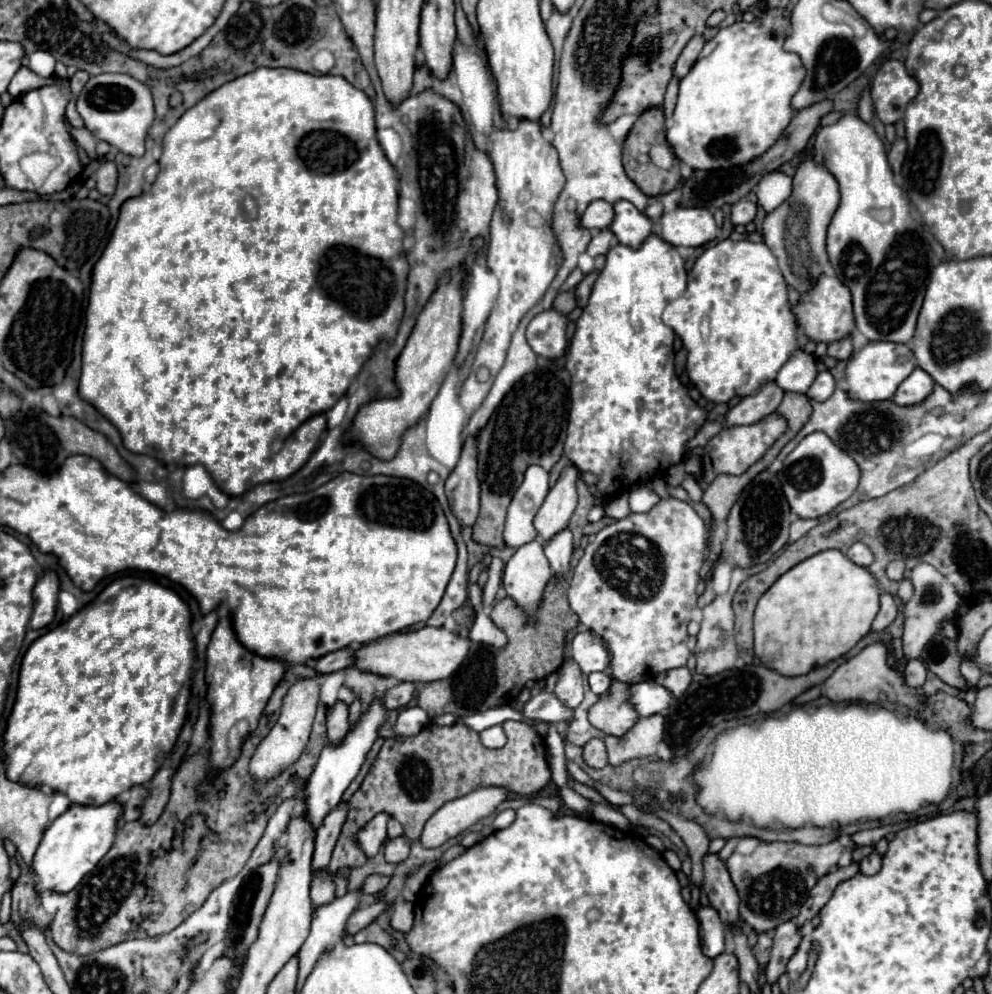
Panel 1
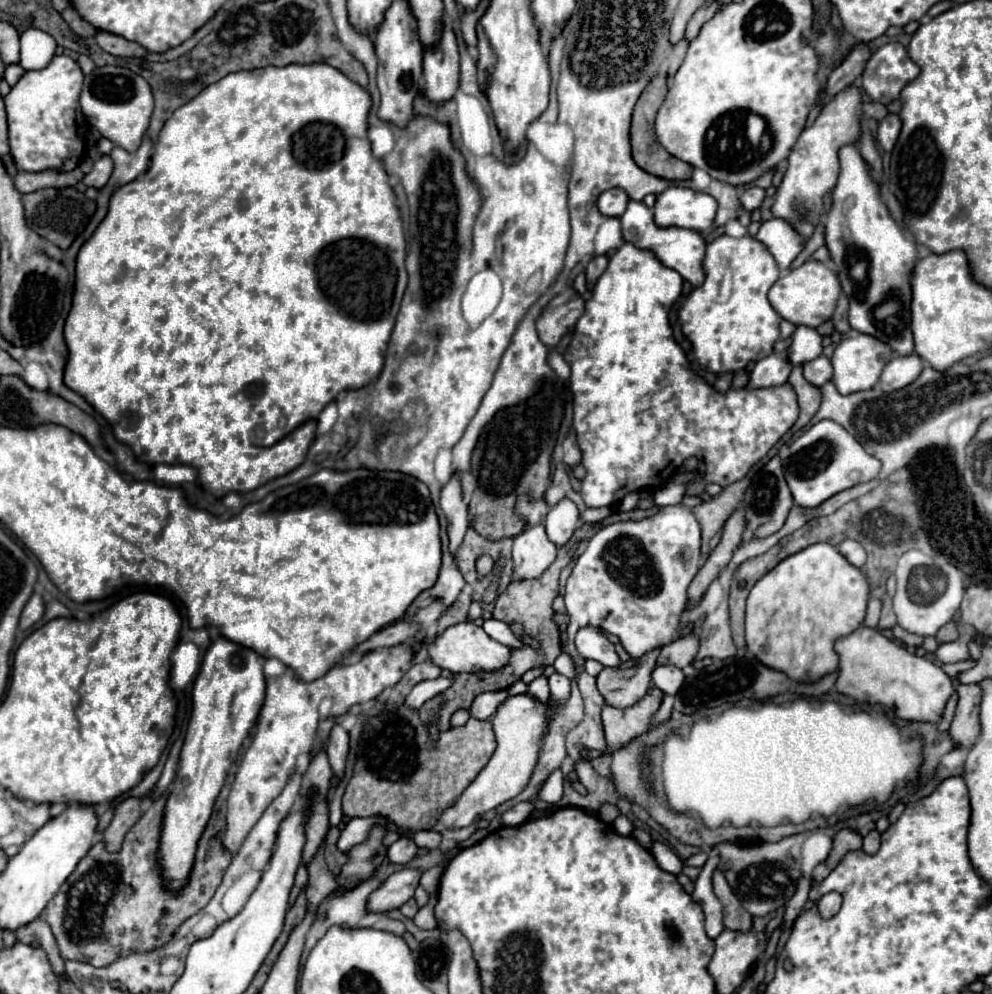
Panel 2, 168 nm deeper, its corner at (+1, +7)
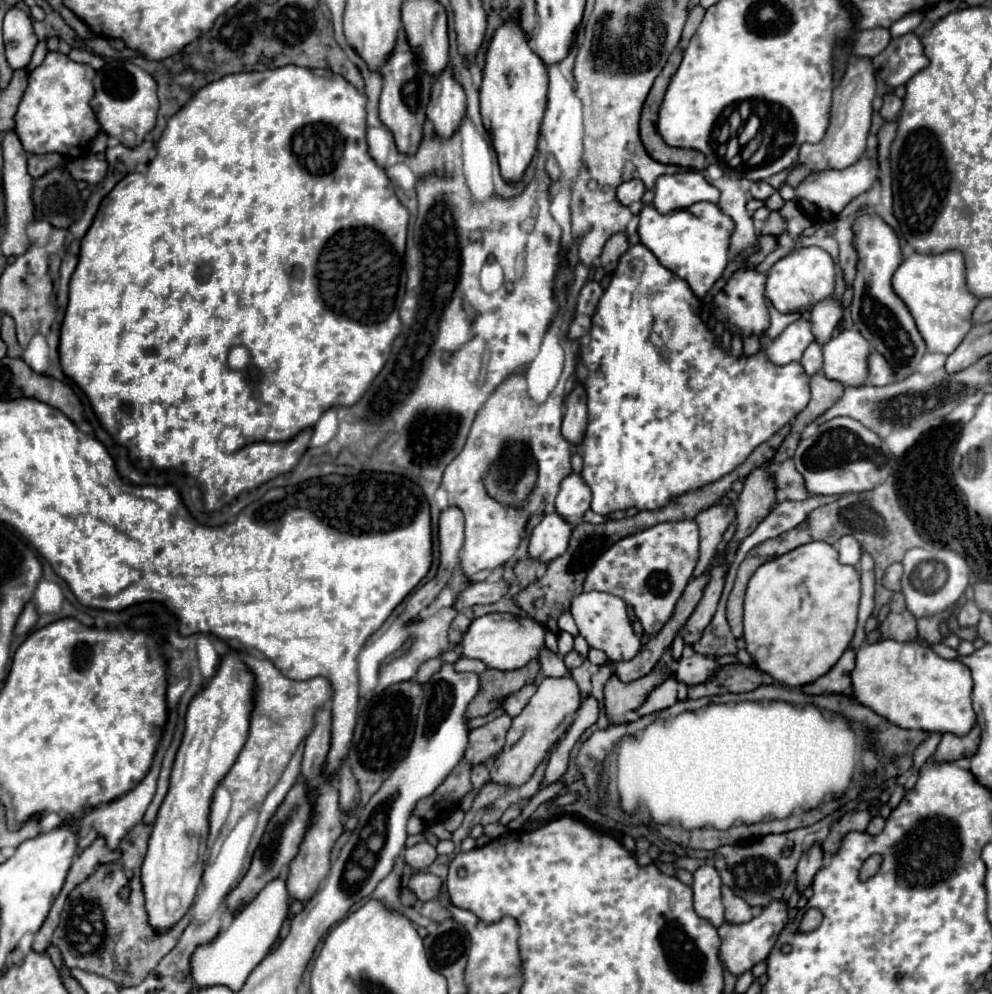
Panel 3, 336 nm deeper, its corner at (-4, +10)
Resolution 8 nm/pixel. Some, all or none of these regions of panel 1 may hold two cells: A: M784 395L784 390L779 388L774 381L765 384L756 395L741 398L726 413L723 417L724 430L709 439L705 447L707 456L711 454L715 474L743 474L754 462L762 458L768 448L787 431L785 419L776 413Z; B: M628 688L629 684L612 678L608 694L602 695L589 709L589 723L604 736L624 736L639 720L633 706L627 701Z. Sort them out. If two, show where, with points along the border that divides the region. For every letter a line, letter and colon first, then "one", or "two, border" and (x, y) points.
A: two, border (775, 413), (769, 413), (750, 425), (737, 425), (724, 429)
B: one

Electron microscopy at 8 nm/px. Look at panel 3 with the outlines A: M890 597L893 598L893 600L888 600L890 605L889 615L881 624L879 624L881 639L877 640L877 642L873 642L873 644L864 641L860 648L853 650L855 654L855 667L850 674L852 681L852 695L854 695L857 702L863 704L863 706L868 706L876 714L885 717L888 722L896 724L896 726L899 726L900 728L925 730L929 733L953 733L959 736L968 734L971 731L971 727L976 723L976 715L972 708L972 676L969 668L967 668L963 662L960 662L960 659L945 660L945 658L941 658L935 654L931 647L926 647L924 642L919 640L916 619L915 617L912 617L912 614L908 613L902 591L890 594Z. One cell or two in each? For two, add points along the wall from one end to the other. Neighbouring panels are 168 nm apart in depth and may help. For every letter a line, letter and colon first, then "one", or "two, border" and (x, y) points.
A: two, border (881, 638), (892, 638), (898, 641), (918, 639)

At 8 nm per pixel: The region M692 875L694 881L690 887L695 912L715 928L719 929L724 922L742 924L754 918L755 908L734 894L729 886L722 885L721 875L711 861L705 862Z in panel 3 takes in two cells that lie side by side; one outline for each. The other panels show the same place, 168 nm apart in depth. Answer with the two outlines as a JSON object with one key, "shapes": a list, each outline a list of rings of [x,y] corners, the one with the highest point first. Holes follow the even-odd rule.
{"shapes":[[[[711,861],[705,862],[692,875],[694,881],[690,887],[692,888],[695,912],[719,929],[726,919],[722,903],[721,875]]],[[[722,885],[721,892],[725,922],[742,924],[754,918],[755,908],[749,906],[738,894],[734,894],[734,890],[729,886]]]]}

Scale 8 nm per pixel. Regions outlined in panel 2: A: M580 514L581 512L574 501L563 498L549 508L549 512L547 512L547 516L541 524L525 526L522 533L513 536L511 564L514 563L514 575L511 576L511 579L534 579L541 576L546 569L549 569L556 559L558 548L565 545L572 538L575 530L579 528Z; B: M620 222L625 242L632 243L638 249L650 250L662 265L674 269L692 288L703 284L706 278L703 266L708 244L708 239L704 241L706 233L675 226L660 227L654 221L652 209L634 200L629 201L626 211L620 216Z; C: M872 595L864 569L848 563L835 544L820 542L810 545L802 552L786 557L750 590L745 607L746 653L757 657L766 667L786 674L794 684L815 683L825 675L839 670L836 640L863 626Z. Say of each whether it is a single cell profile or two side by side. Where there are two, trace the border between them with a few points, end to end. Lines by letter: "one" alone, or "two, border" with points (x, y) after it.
A: two, border (542, 522), (546, 535), (558, 547)
B: one
C: one

